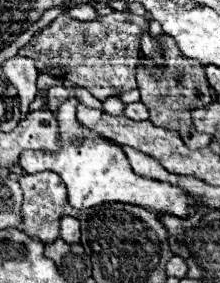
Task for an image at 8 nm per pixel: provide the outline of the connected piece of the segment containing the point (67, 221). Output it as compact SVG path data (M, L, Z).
M61 216L59 228L61 228L61 238L65 242L69 242L69 244L79 242L79 224L77 224L77 218L73 218L73 216Z

